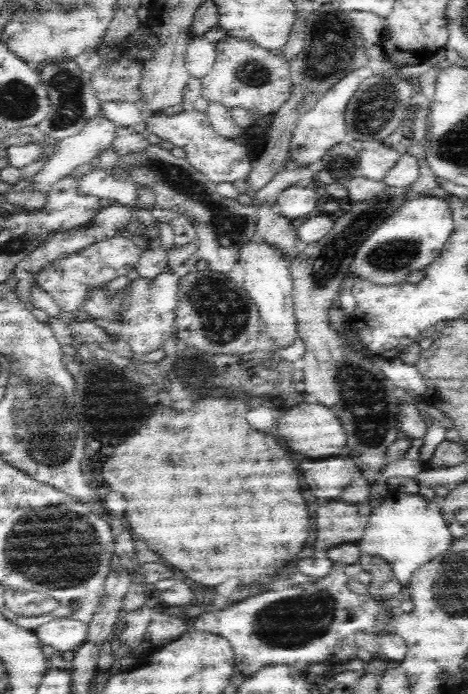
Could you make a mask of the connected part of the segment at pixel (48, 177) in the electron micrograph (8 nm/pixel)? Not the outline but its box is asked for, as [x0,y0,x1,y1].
[33,117,115,191]

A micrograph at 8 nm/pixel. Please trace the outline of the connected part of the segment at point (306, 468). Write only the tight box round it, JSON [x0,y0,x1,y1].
[300,457,361,504]

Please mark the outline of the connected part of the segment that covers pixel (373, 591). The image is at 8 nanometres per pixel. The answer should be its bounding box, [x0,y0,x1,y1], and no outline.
[367,557,402,605]

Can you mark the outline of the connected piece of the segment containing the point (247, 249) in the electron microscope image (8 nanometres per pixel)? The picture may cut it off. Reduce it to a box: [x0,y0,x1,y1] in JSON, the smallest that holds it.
[239,242,297,348]

